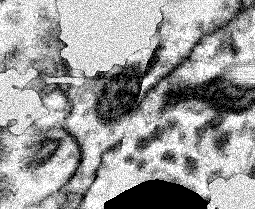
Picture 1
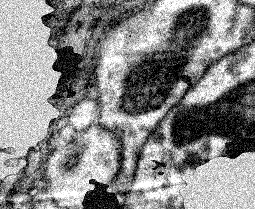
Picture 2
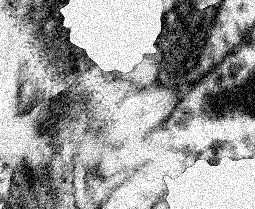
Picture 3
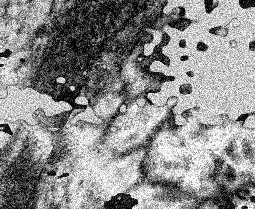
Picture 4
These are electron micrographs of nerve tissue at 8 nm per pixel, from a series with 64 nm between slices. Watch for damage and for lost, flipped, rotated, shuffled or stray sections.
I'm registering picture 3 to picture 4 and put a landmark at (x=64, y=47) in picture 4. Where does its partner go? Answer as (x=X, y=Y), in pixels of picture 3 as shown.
(x=52, y=25)

